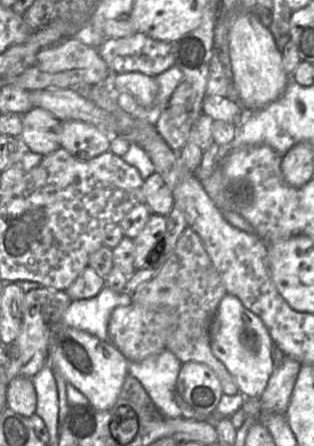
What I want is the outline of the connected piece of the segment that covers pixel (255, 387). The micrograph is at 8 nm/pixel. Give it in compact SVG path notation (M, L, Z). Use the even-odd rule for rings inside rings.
M227 293L219 303L210 326L211 349L235 379L245 398L260 398L274 371L273 341L259 316L245 307L234 295Z

